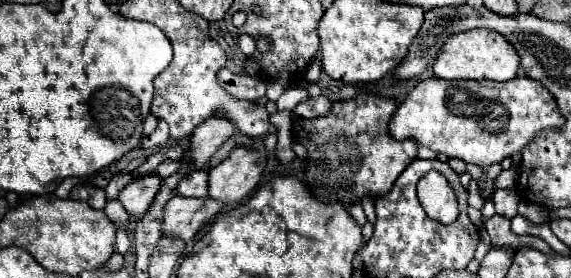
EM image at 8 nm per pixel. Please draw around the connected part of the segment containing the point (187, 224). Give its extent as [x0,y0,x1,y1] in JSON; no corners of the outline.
[162,195,222,243]

